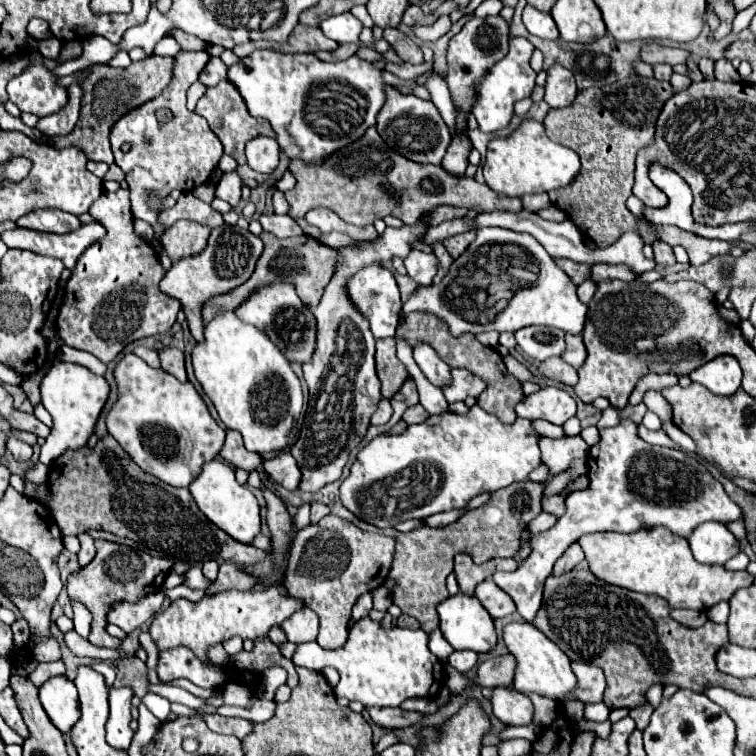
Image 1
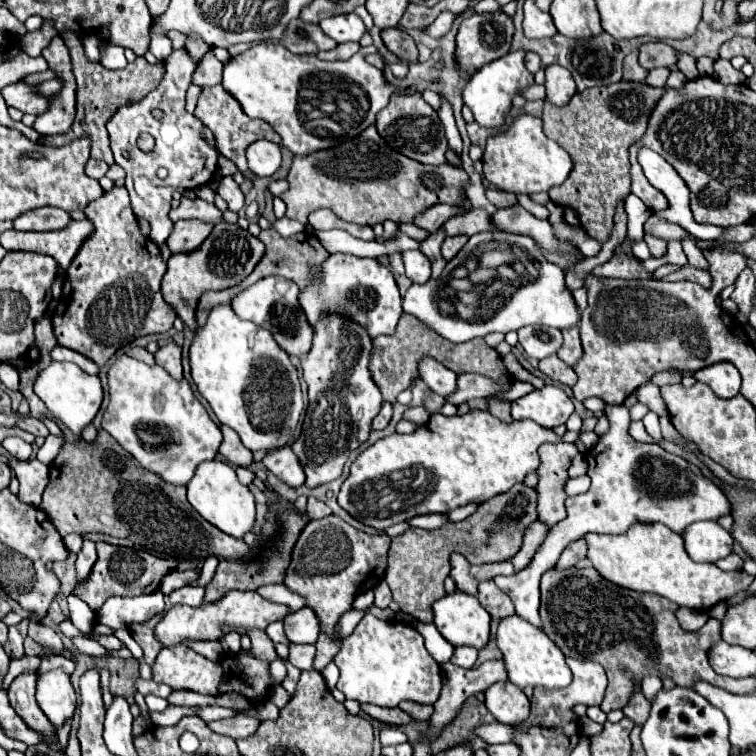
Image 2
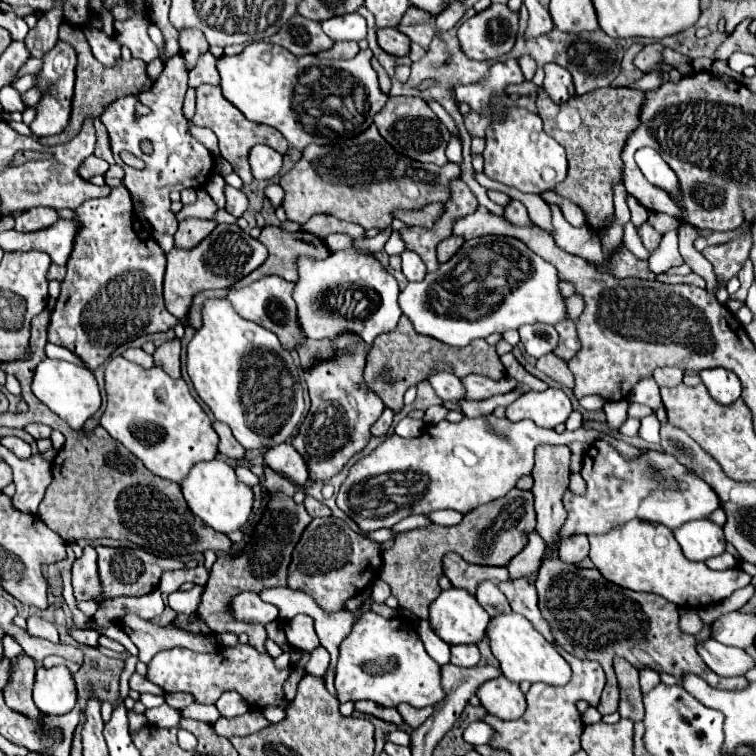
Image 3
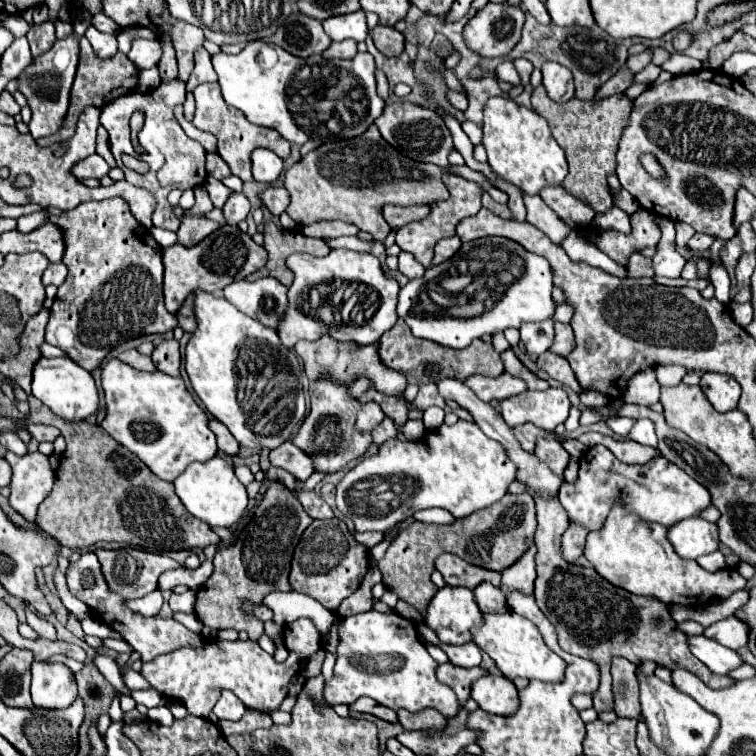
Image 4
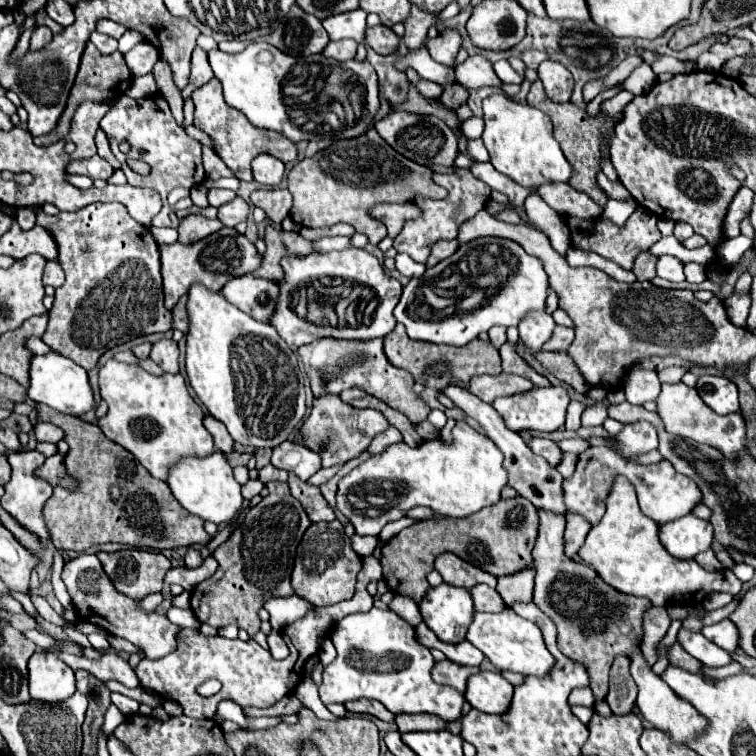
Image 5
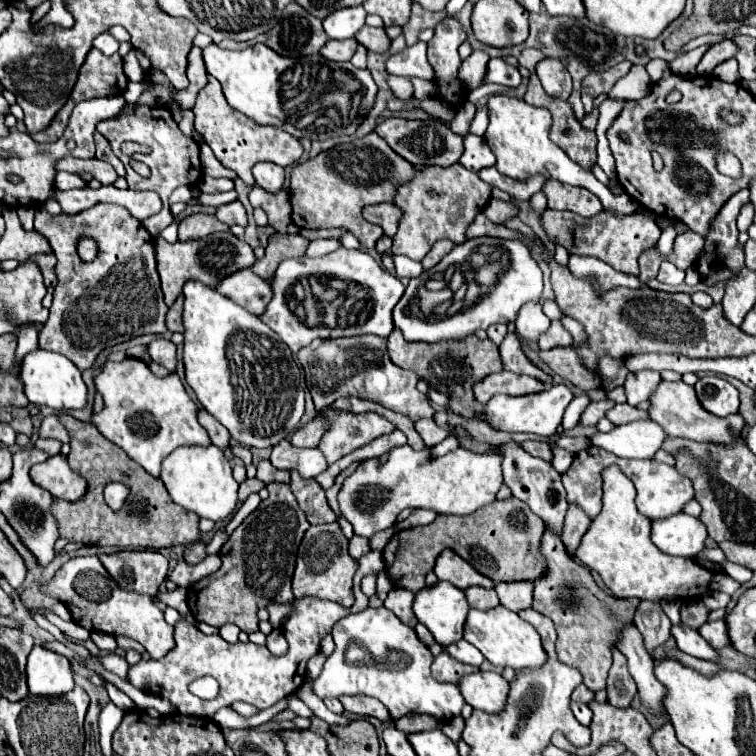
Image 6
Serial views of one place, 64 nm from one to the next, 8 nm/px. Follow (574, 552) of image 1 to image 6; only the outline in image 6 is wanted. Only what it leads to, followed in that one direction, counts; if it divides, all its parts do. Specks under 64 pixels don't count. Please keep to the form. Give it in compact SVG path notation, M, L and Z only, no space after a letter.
M570 506L568 512L566 512L566 520L564 520L564 534L562 534L562 540L568 548L568 554L574 554L576 548L580 546L582 542L582 536L586 534L590 526L590 520L588 516L580 510L580 508L574 508Z

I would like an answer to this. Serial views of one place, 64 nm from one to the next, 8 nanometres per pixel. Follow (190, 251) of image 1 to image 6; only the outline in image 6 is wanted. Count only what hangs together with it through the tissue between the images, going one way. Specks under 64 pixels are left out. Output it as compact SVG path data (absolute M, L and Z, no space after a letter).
M192 214L192 216L186 216L180 222L180 226L178 226L178 240L180 242L198 240L198 238L206 238L208 234L222 232L222 230L228 230L228 226L222 224L220 220L216 220L216 216Z

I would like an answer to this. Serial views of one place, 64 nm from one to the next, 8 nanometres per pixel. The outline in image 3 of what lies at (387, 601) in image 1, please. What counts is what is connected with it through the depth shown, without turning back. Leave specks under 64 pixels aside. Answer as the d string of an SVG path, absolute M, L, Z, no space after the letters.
M378 580L374 586L372 586L372 600L378 602L378 604L384 604L386 598L390 596L390 588L384 580Z

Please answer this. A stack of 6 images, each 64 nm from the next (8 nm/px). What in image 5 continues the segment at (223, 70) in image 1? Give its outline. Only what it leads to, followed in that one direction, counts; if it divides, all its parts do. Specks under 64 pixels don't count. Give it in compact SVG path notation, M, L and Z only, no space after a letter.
M196 46L194 52L192 52L190 82L188 82L188 86L181 91L181 95L184 96L184 98L190 98L190 94L192 94L196 88L200 88L202 84L210 82L212 78L214 78L214 72L212 72L212 68L208 66L208 54L206 54L200 46Z

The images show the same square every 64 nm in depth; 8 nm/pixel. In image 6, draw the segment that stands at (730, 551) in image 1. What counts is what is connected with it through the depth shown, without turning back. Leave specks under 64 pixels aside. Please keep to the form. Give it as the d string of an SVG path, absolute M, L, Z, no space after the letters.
M684 512L670 516L668 520L654 520L652 540L662 552L670 556L696 558L706 546L708 530L700 518L688 516Z

